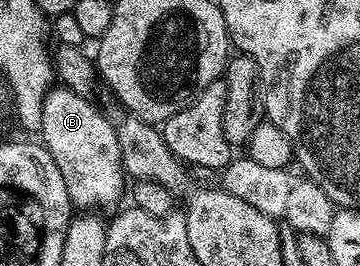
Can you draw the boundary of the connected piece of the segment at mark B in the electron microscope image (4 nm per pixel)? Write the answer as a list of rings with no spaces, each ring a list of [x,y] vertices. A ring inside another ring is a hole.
[[[52,88],[42,105],[41,145],[56,160],[60,176],[68,188],[68,196],[79,211],[94,212],[97,206],[117,207],[128,175],[122,168],[120,140],[115,123],[110,123],[90,98],[65,88]]]

